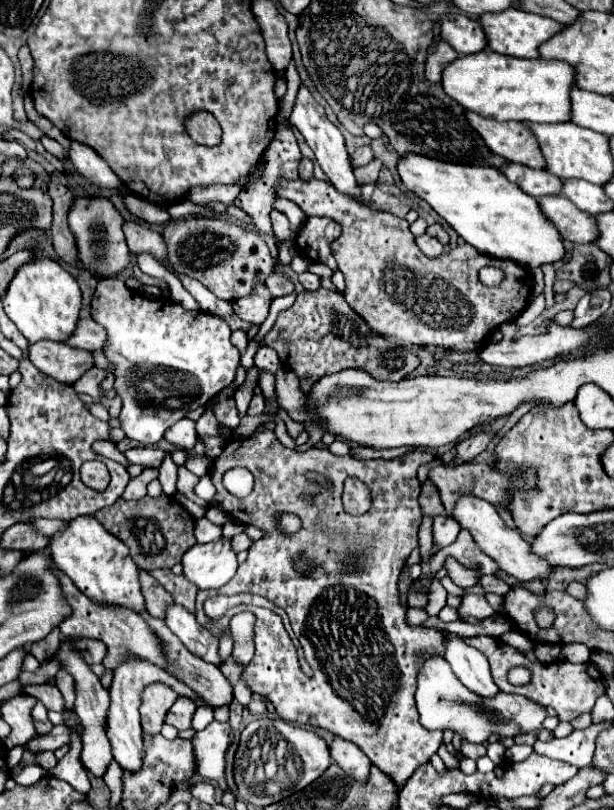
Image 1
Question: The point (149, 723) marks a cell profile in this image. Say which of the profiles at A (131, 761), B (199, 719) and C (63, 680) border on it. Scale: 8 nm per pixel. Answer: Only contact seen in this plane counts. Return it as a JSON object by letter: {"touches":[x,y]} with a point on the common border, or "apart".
{"A":{"touches":[141,694]},"B":"apart","C":"apart"}

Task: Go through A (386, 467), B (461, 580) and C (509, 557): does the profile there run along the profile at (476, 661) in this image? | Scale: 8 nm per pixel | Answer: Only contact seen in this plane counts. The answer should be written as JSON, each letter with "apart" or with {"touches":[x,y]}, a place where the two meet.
{"A":{"touches":[444,645]},"B":"apart","C":"apart"}

